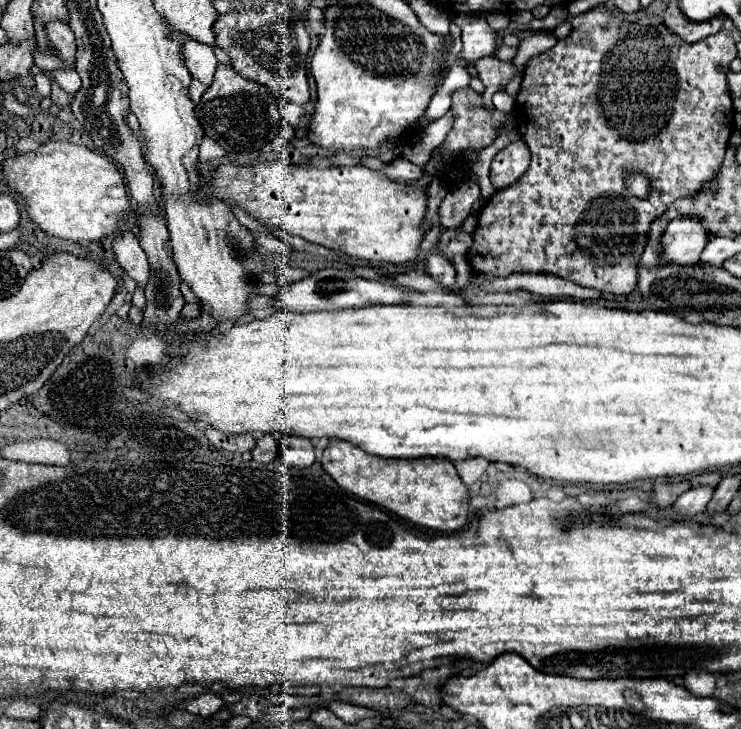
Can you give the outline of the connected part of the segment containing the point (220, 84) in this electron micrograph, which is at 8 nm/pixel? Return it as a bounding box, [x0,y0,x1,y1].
[196,62,282,164]

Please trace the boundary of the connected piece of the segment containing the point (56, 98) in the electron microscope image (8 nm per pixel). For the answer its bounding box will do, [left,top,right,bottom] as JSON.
[50,79,72,108]

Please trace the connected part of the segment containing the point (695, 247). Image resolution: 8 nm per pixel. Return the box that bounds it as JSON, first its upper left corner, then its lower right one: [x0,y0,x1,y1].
[660,218,708,266]

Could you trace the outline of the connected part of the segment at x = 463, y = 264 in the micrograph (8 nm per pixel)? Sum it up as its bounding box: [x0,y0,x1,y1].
[446,255,471,292]

